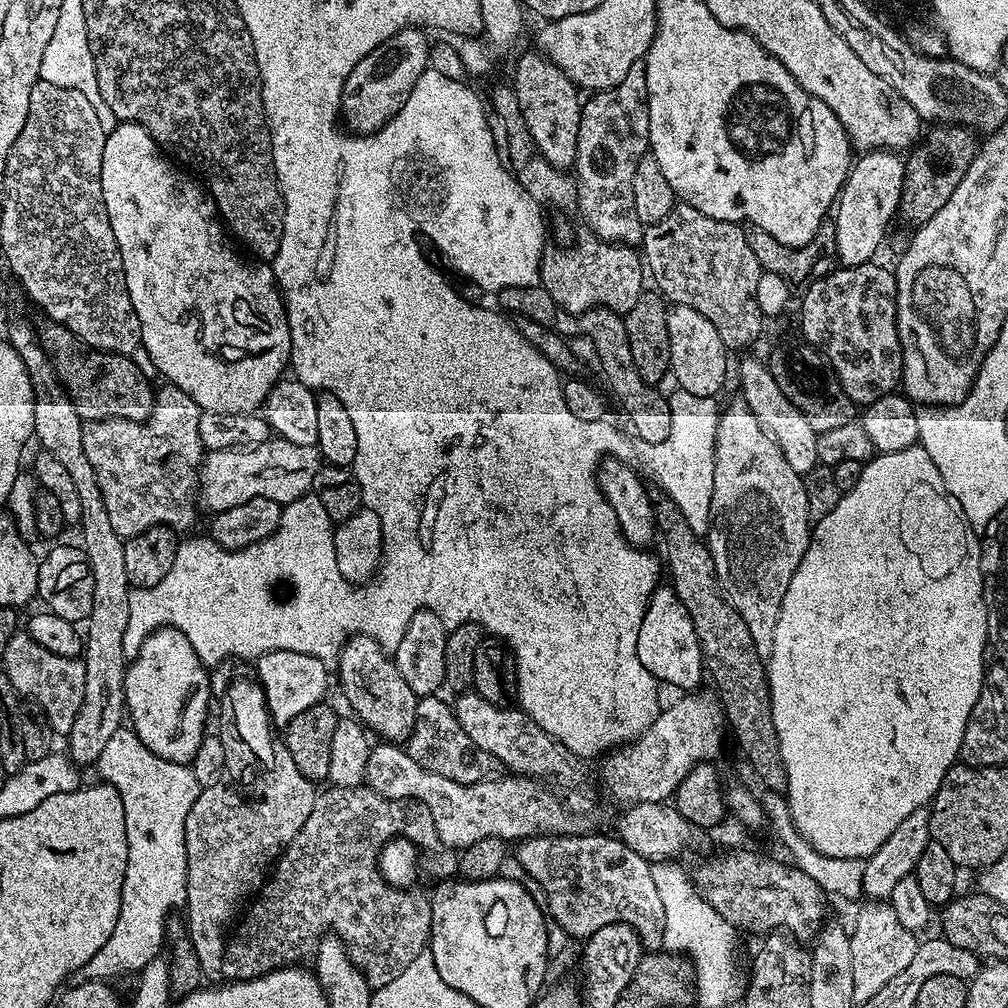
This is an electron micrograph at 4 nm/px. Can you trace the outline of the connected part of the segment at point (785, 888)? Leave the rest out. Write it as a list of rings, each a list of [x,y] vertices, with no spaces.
[[[740,848],[726,854],[718,854],[704,861],[695,871],[693,870],[692,881],[694,887],[696,887],[696,891],[698,891],[701,897],[703,897],[703,899],[705,899],[708,904],[710,904],[710,906],[712,906],[712,908],[714,908],[714,910],[716,910],[716,912],[722,916],[722,918],[724,918],[726,921],[741,931],[744,929],[750,932],[756,932],[758,933],[758,936],[760,936],[763,934],[783,930],[786,931],[791,937],[794,937],[797,941],[808,942],[815,937],[815,935],[820,931],[822,927],[824,920],[822,916],[826,910],[826,901],[828,901],[828,896],[820,887],[820,885],[815,882],[814,878],[806,874],[806,872],[802,871],[802,869],[796,867],[793,863],[787,862],[786,864],[776,858],[770,858],[752,850]]]

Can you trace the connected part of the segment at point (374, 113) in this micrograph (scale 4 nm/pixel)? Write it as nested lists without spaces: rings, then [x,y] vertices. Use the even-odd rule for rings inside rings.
[[[419,27],[403,28],[364,53],[362,62],[350,70],[342,90],[342,120],[353,133],[377,132],[388,124],[410,96],[415,83],[429,69],[430,40]]]

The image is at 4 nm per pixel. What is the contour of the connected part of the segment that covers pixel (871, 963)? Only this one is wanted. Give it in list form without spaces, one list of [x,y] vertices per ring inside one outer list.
[[[868,902],[868,905],[856,916],[856,925],[851,925],[850,963],[854,969],[854,1001],[863,1006],[867,1000],[874,998],[890,978],[902,974],[910,966],[916,953],[917,937],[894,914],[891,903]]]

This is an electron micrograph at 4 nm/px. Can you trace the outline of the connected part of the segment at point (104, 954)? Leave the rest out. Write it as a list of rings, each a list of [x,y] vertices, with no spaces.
[[[121,730],[110,734],[110,739],[106,742],[102,754],[96,759],[94,765],[95,771],[100,771],[99,779],[105,784],[114,786],[114,790],[118,790],[118,794],[122,798],[122,806],[126,810],[126,842],[128,843],[128,861],[126,862],[126,878],[122,882],[122,910],[118,922],[114,926],[110,938],[106,942],[106,946],[102,946],[102,950],[98,950],[98,954],[94,954],[94,958],[90,958],[90,962],[86,962],[86,966],[82,966],[78,970],[74,970],[69,976],[68,982],[70,986],[80,986],[86,980],[103,980],[105,982],[115,981],[115,976],[132,976],[135,977],[141,973],[148,963],[152,963],[161,955],[163,948],[166,948],[166,929],[170,923],[171,914],[175,908],[183,909],[186,905],[186,814],[190,814],[190,806],[194,806],[194,802],[200,793],[200,783],[198,778],[194,778],[191,767],[178,762],[170,762],[166,758],[158,758],[158,754],[154,754],[154,750],[150,750],[144,743],[136,737],[136,733],[131,730]]]

